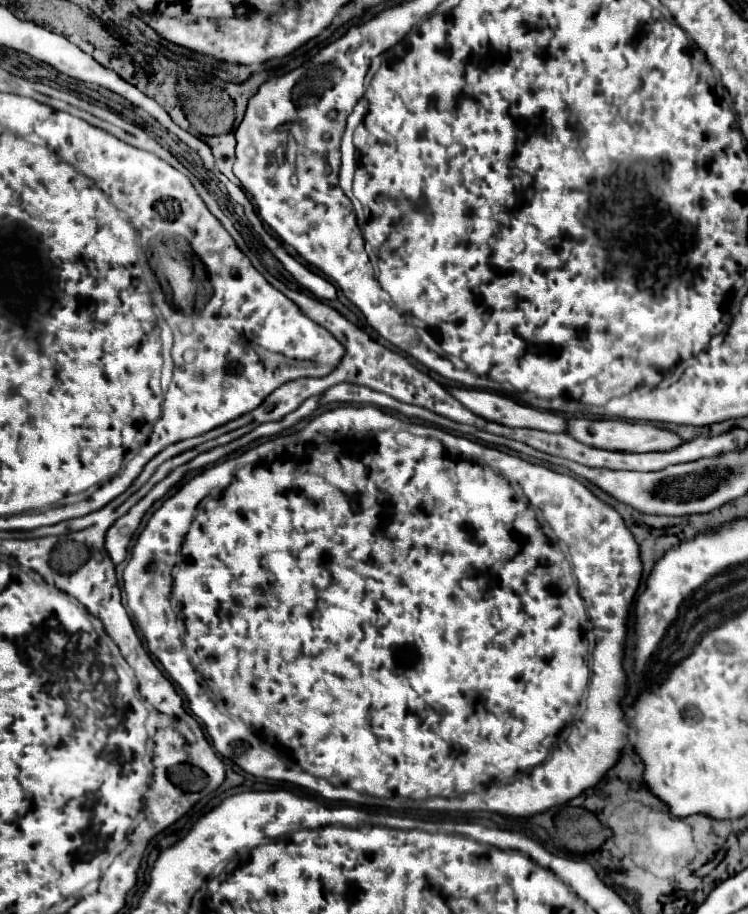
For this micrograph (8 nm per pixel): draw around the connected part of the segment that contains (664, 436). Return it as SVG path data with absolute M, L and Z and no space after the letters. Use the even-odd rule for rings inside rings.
M569 419L569 431L573 439L579 439L579 443L609 449L609 451L627 451L627 453L647 453L647 451L667 451L683 441L673 435L671 431L653 427L653 425L641 425L641 423L629 423L621 419Z

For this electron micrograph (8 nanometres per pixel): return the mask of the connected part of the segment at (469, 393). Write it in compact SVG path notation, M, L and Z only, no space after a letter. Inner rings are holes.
M445 387L449 391L449 395L453 395L459 403L463 403L469 411L473 411L475 415L481 415L483 419L489 419L493 423L501 423L507 427L527 427L527 429L539 429L539 431L549 431L549 433L563 433L565 431L565 417L559 413L551 413L551 411L541 411L529 405L521 405L517 401L513 401L507 395L501 393L493 393L493 391L481 391L481 389L465 389L465 387Z

